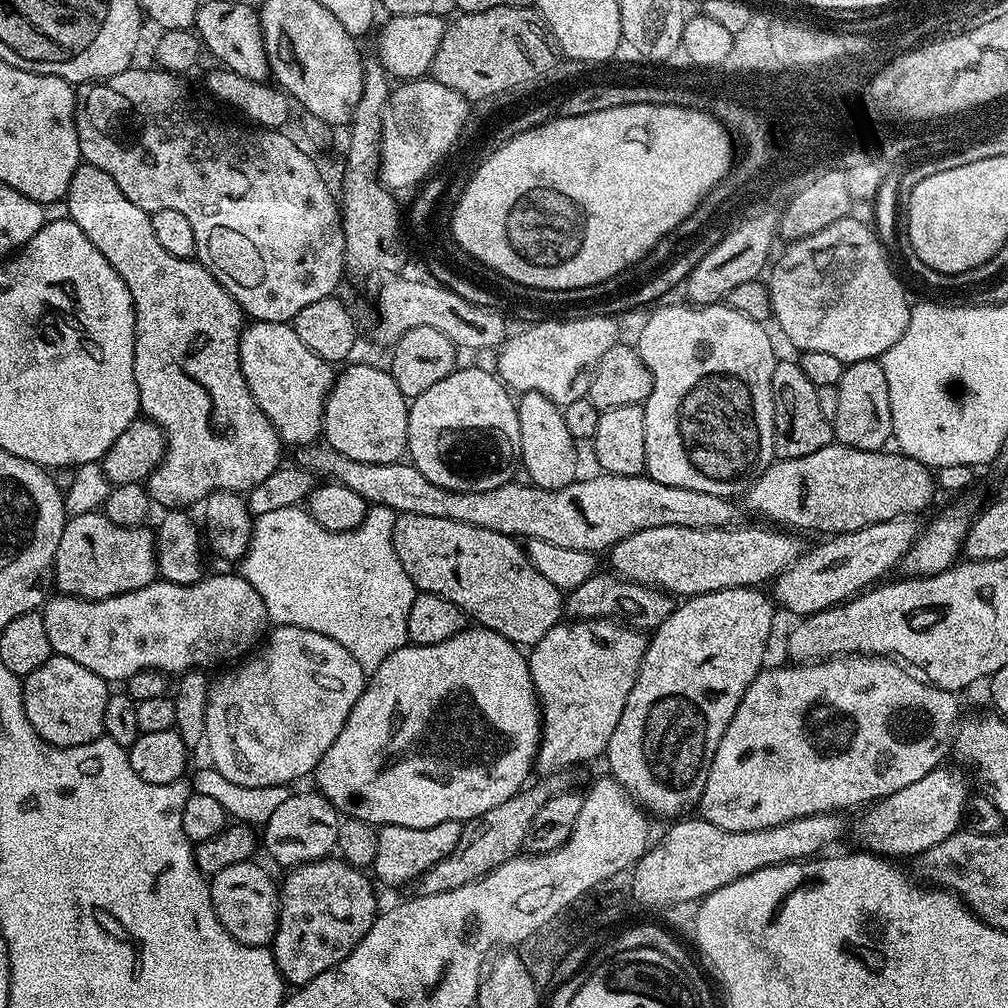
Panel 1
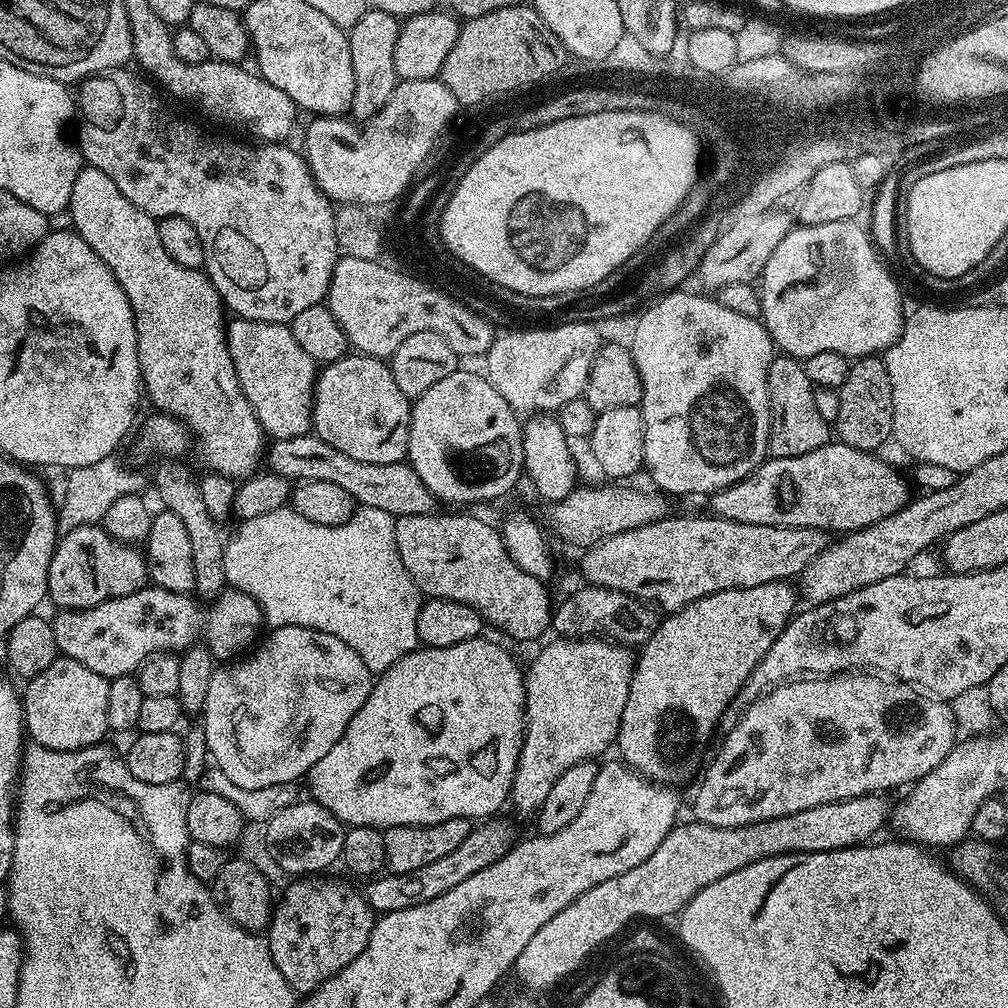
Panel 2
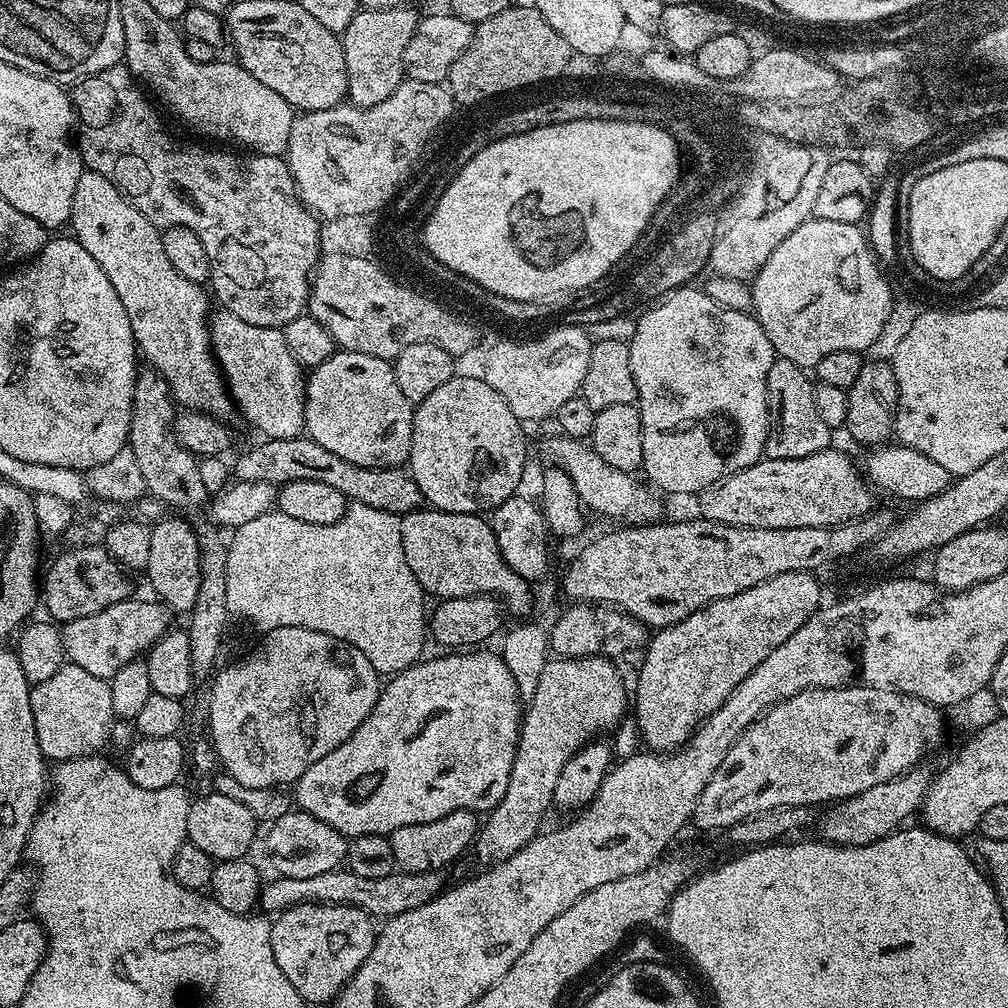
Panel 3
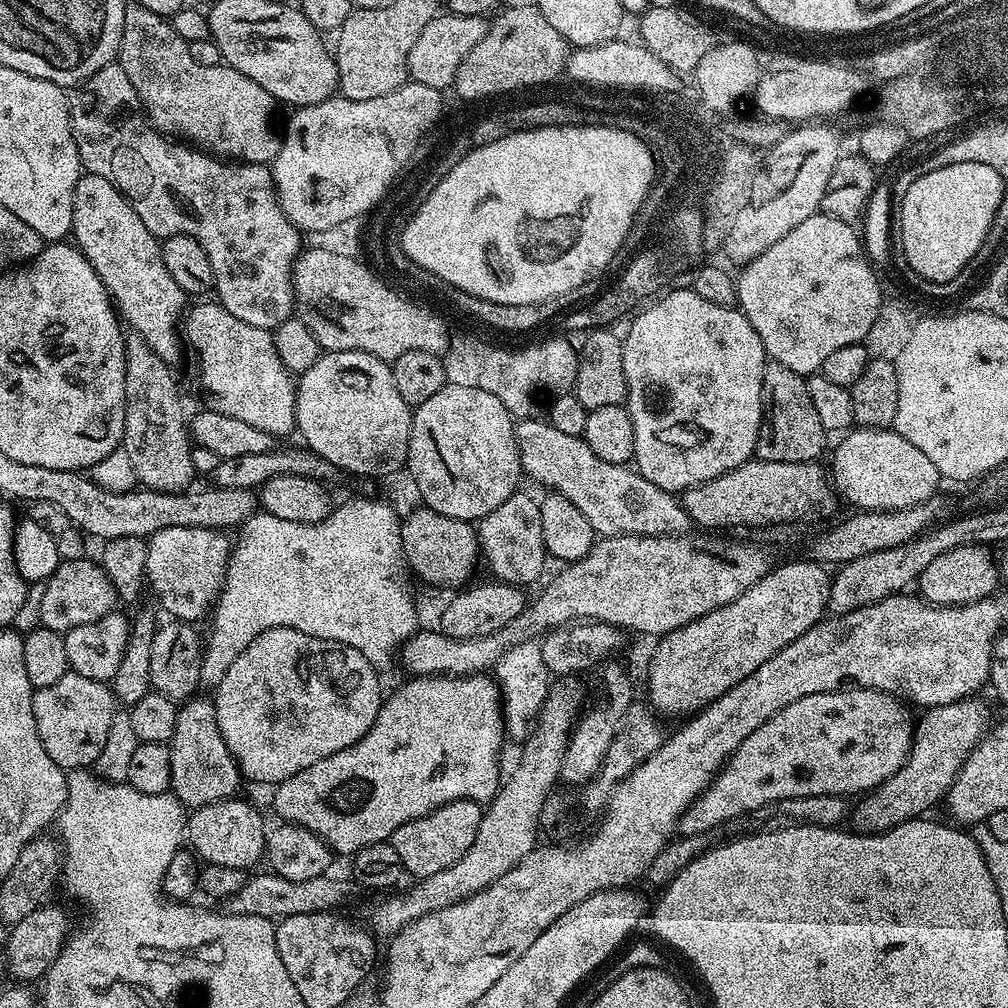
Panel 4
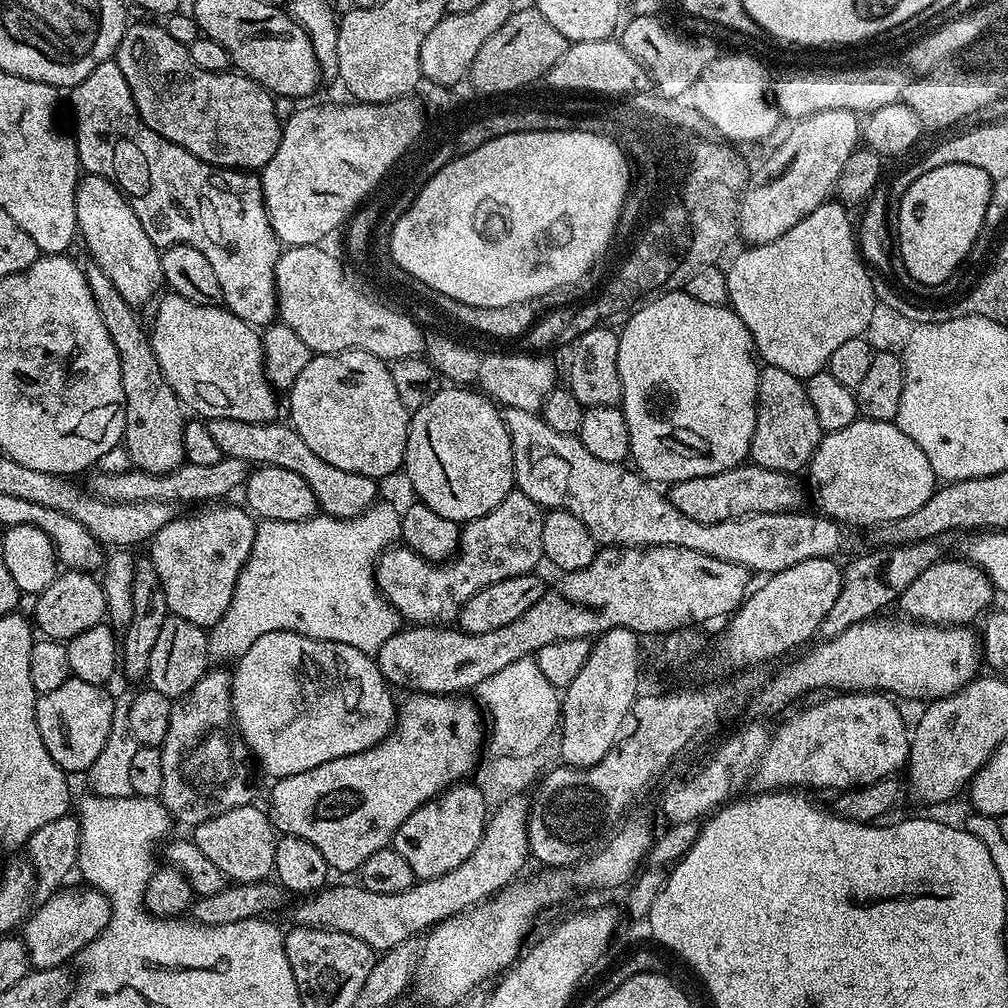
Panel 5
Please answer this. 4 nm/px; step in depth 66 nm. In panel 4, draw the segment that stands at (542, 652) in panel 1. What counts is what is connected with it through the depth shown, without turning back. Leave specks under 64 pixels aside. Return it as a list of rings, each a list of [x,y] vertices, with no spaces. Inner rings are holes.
[[[560,678],[548,689],[540,716],[530,735],[523,741],[524,753],[520,756],[520,765],[513,770],[509,780],[507,777],[503,781],[500,791],[484,808],[484,817],[478,826],[478,834],[474,834],[470,850],[466,850],[466,854],[462,854],[454,866],[423,877],[405,892],[385,895],[388,896],[385,900],[378,901],[369,910],[366,924],[377,937],[397,936],[410,922],[478,894],[478,890],[490,886],[490,882],[498,882],[506,870],[514,870],[514,866],[518,866],[518,862],[522,862],[522,858],[526,858],[526,854],[537,847],[536,835],[541,835],[542,832],[542,806],[557,787],[568,738],[586,704],[584,684],[580,680],[583,679]],[[396,894],[397,896],[392,896]]]

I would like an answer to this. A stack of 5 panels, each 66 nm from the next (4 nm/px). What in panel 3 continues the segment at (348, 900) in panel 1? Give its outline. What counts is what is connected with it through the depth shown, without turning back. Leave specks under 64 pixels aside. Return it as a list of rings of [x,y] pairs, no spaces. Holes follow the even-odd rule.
[[[299,904],[271,921],[270,950],[274,950],[274,962],[278,962],[290,986],[298,990],[305,1002],[327,1005],[335,1000],[376,945],[378,928],[372,924],[373,917],[347,904]]]

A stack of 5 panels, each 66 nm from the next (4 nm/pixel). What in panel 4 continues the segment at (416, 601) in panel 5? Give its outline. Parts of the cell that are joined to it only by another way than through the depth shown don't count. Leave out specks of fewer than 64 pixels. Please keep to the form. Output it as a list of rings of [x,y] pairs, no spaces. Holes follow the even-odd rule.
[[[517,490],[498,510],[484,516],[478,522],[480,556],[488,563],[495,579],[500,582],[519,585],[520,580],[536,580],[544,572],[546,549],[542,538],[542,514],[537,497],[527,496],[524,490]]]

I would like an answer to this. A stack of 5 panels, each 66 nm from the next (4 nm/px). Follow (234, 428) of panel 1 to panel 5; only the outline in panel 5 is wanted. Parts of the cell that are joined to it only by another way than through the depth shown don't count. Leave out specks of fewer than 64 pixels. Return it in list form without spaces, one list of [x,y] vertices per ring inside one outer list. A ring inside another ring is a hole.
[[[91,174],[81,179],[76,186],[76,226],[79,239],[81,241],[84,239],[84,244],[92,255],[91,261],[99,265],[106,276],[114,282],[114,286],[122,294],[122,298],[126,298],[126,302],[130,302],[133,306],[148,303],[151,305],[161,295],[165,287],[160,265],[161,249],[150,242],[146,230],[142,230],[142,222],[138,222],[138,214],[134,214],[127,196],[115,184],[111,184],[106,178]]]

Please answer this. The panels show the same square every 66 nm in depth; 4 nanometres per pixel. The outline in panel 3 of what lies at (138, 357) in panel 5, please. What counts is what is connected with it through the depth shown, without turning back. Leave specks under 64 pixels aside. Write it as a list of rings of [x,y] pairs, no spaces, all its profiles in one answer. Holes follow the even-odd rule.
[[[148,366],[136,373],[132,421],[128,431],[127,447],[132,448],[138,467],[145,479],[147,495],[159,500],[165,509],[177,508],[177,513],[196,512],[209,503],[210,493],[202,486],[200,460],[187,452],[172,433],[172,419],[176,417],[177,405],[172,399],[168,383],[155,368]]]

